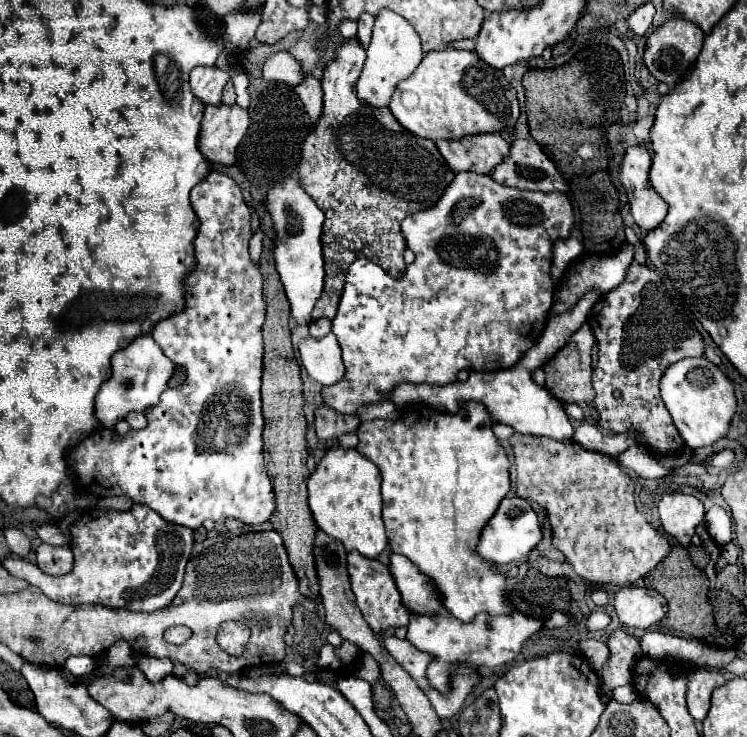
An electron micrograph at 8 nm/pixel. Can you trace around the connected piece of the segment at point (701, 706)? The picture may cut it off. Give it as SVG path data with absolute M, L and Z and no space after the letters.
M697 669L687 681L687 709L695 721L703 721L711 707L709 699L715 687L721 687L725 677L717 669Z

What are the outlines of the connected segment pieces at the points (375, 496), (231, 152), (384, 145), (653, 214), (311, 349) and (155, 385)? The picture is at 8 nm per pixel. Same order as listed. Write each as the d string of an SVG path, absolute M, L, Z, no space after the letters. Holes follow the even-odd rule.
M333 445L323 455L309 481L309 507L319 529L339 539L347 551L359 551L365 557L379 557L387 547L387 535L381 519L381 473L373 461L361 457L353 447Z
M207 105L199 147L211 163L235 163L235 149L249 127L249 111L239 105Z
M347 39L337 49L335 59L325 67L323 71L323 113L313 129L313 133L307 135L303 143L301 163L299 163L299 183L305 189L305 193L313 195L313 201L317 207L325 213L325 225L323 225L323 257L325 257L325 289L319 297L313 319L333 319L339 297L343 291L345 281L345 269L355 261L357 257L367 257L381 265L391 277L401 277L405 273L405 237L401 233L401 221L417 211L433 207L445 187L453 181L455 173L449 169L441 153L437 151L435 143L429 139L417 139L413 137L401 123L393 117L393 113L387 107L373 107L359 101L355 91L355 81L359 79L362 67L366 59L366 52L361 47L359 39ZM331 263L337 263L337 271L331 271Z
M643 145L627 147L619 165L619 179L627 191L631 215L643 231L655 229L667 217L667 205L649 183L651 153Z
M333 333L325 335L323 339L301 339L299 353L309 377L321 385L333 385L343 379L345 365L341 361L341 349Z
M151 335L137 337L125 349L113 355L113 375L105 381L95 397L95 415L103 427L113 427L119 419L125 419L129 411L145 411L159 401L159 395L167 387L169 377L173 375L175 365L165 357L161 347L153 341Z

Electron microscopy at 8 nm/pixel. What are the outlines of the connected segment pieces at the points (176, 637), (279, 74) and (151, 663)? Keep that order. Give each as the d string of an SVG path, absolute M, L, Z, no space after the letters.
M171 627L171 629L167 629L167 643L181 645L189 637L191 637L191 629L189 627Z
M281 51L281 53L271 55L265 61L263 77L267 81L281 81L281 83L287 83L287 85L295 87L303 81L305 73L301 71L301 65L299 65L297 59L293 59L287 51Z
M139 657L137 667L147 675L149 681L161 681L167 673L173 671L173 661L157 659L157 657Z

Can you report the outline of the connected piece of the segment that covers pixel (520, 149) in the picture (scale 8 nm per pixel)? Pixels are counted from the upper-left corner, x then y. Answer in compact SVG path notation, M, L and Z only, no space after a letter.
M515 139L511 143L509 157L505 157L505 161L493 169L491 177L501 185L517 189L569 191L553 161L533 139Z

